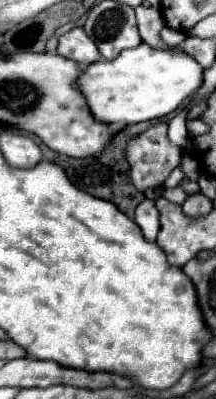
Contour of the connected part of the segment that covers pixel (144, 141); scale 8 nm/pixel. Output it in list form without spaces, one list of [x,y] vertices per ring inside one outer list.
[[[158,123],[128,145],[126,159],[130,163],[130,179],[140,191],[160,187],[180,163],[182,151],[168,141],[166,129],[164,123]]]

